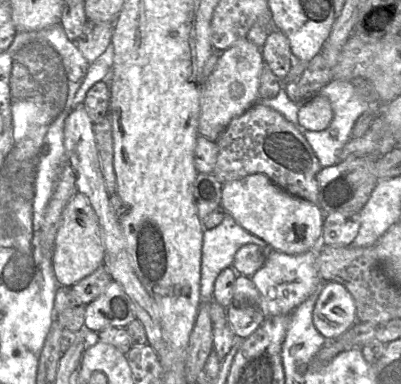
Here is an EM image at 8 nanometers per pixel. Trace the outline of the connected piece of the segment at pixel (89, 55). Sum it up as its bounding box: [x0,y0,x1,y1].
[76,20,114,63]

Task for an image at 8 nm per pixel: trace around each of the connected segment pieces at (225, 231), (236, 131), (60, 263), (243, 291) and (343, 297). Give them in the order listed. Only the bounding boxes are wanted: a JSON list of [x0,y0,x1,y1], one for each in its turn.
[[200,214,269,302],[213,102,319,205],[53,193,104,287],[226,275,266,339],[312,283,357,339]]

